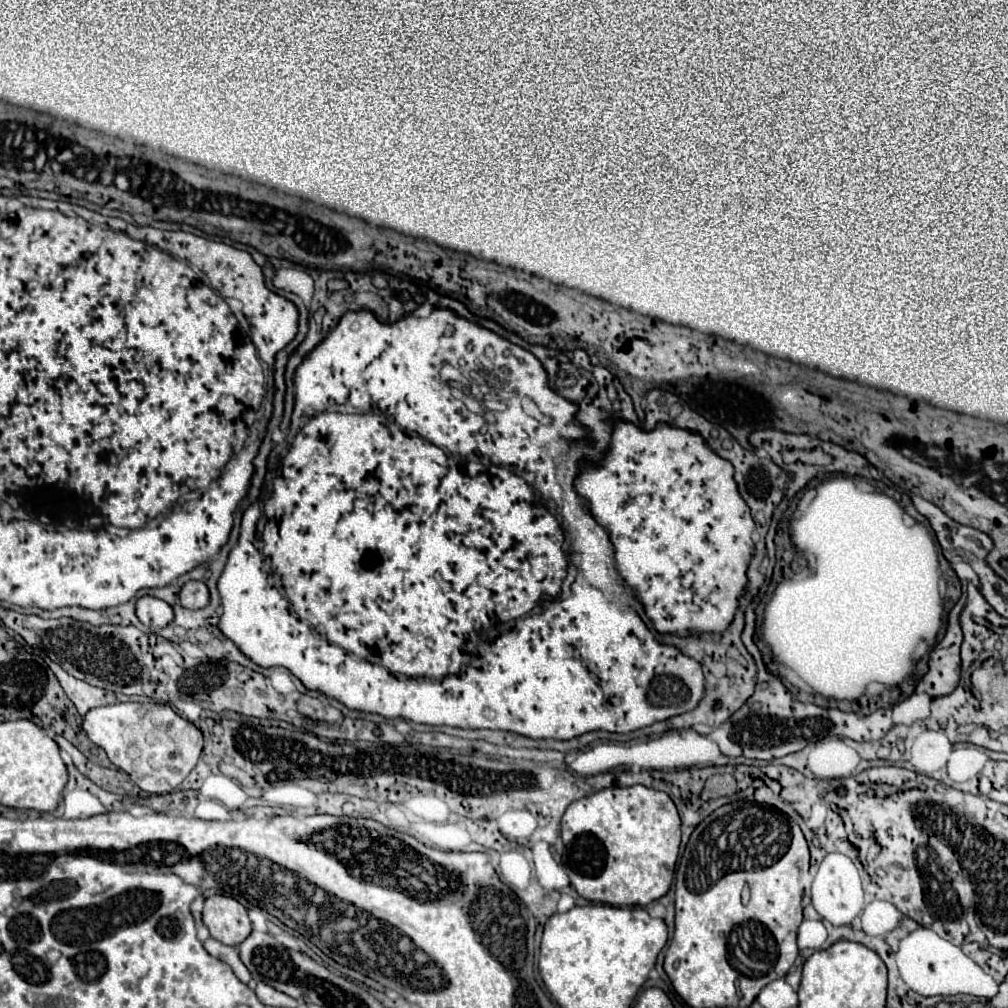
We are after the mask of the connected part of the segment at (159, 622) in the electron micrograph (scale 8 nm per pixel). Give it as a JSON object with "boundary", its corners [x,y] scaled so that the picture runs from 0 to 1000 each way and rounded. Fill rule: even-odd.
{"boundary":[[[141,591],[135,595],[135,611],[143,621],[153,625],[167,621],[173,613],[171,603],[163,595],[157,595],[153,591]]]}

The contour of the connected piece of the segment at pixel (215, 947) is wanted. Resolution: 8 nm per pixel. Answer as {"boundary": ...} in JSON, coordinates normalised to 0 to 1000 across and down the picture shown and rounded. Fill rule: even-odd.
{"boundary":[[[206,931],[206,933],[202,935],[202,940],[204,940],[204,944],[206,944],[208,948],[224,954],[224,956],[232,962],[232,966],[236,968],[238,974],[242,974],[242,976],[248,974],[250,968],[248,968],[248,964],[244,962],[244,958],[240,956],[240,952],[236,950],[236,942],[234,942],[232,938],[224,938],[224,937],[220,937],[220,935],[212,933],[212,931]]]}

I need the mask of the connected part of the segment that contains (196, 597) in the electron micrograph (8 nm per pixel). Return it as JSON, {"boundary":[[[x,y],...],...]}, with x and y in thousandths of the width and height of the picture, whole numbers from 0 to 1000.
{"boundary":[[[188,575],[181,581],[179,589],[177,589],[177,595],[183,603],[188,603],[188,605],[196,605],[196,603],[202,603],[208,595],[208,589],[206,589],[206,583],[202,577],[196,577],[196,575]]]}

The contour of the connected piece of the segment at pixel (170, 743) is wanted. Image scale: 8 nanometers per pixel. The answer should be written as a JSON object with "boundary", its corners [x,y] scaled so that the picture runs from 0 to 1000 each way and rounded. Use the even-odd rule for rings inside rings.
{"boundary":[[[127,696],[127,698],[107,698],[99,702],[91,702],[81,710],[81,722],[87,728],[87,732],[105,744],[109,756],[123,764],[131,776],[147,786],[147,788],[167,788],[171,786],[194,760],[198,746],[200,746],[200,728],[198,724],[188,718],[187,714],[179,712],[167,698],[139,698],[139,696]]]}

